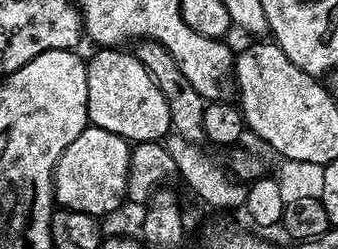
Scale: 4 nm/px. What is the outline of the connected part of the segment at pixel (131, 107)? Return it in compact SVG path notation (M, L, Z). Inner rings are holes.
M107 47L94 50L93 60L88 60L87 73L87 116L88 122L99 129L107 129L107 133L115 133L119 137L134 143L156 143L170 134L169 110L163 93L159 93L159 85L143 69L136 54L125 52L125 49Z

